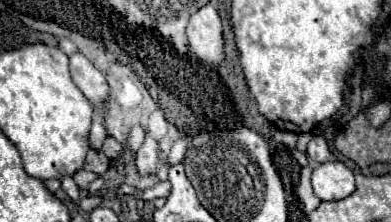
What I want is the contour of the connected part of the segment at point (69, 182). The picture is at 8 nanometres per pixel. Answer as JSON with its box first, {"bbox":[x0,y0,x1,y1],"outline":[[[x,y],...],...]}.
{"bbox":[61,176,80,201],"outline":[[[67,176],[61,179],[61,187],[70,197],[70,199],[72,199],[73,201],[79,200],[80,190],[72,177]]]}

